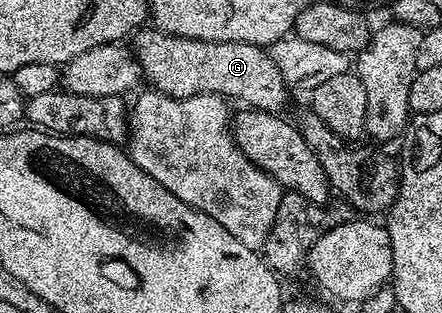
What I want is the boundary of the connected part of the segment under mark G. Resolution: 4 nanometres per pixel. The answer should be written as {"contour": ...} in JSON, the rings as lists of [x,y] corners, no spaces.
{"contour":[[[143,28],[134,35],[133,53],[139,59],[139,69],[146,85],[160,94],[174,98],[188,98],[197,94],[219,94],[222,98],[243,102],[244,107],[279,114],[287,106],[289,87],[281,80],[277,64],[273,64],[270,53],[264,47],[244,42],[214,42],[213,40],[193,40],[176,34],[166,34],[158,28]]]}

